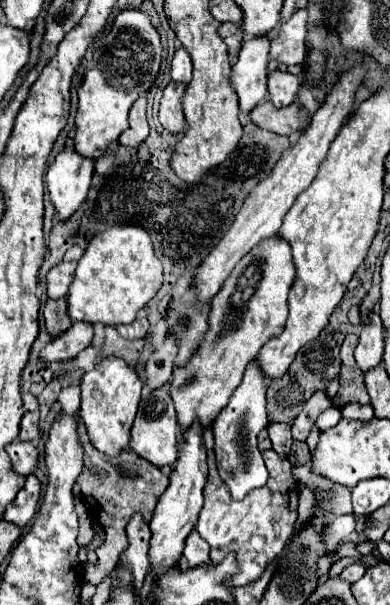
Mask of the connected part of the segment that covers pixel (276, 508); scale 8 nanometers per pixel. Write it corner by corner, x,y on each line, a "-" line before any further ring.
273,449
263,453
265,465
269,469
269,481
261,489
253,489
247,493
247,499
233,501
227,493
225,483
217,475
215,467
215,453
207,453
209,477
207,487
203,489
205,505
199,515
197,533
209,543
211,547
211,563
219,565
227,553
235,553
239,571
229,577
229,585
247,585
265,571
265,567
283,551
285,541
293,533
293,523
297,519
297,499
299,489
291,475
291,463
281,459

